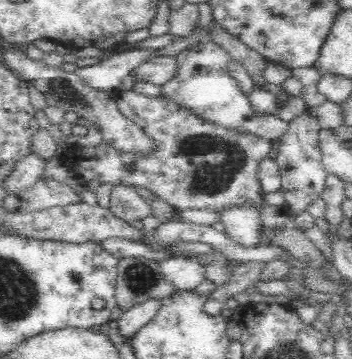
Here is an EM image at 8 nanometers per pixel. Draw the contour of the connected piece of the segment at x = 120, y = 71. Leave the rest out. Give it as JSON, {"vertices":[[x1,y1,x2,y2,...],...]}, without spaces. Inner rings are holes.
{"vertices":[[130,49,113,54,99,61,99,64,75,68,74,74,90,88,110,95,135,68,139,67,139,64,147,62,152,57,151,53,152,50,149,49]]}

